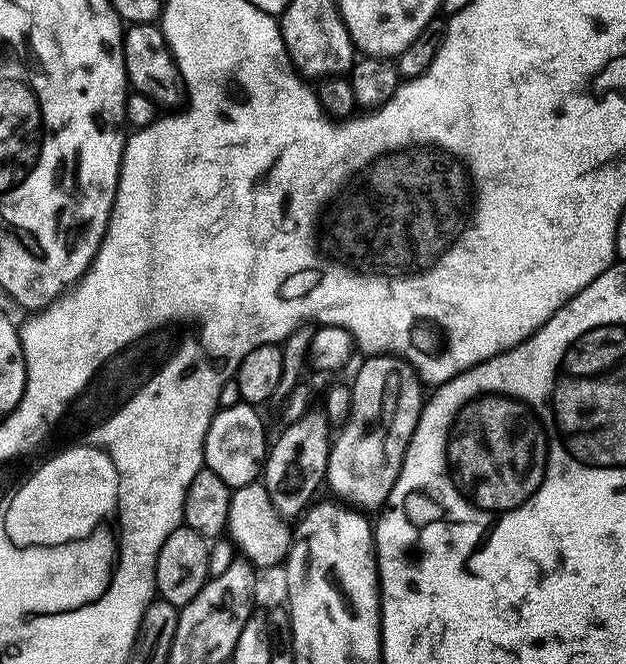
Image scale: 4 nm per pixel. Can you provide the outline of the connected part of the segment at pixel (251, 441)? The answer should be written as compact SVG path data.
M243 402L220 408L210 422L210 430L204 439L205 465L233 490L257 483L265 465L270 442L264 438L264 420L256 412L259 411L253 405Z

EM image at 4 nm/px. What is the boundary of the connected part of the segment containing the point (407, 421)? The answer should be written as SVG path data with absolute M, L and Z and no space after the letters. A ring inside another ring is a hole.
M372 354L350 380L352 389L352 405L348 411L348 419L344 421L340 432L335 433L328 449L328 468L326 484L343 498L360 510L379 509L387 504L388 495L400 473L404 455L408 449L410 438L418 426L420 410L424 407L425 393L420 393L422 381L415 368L407 360L395 354Z

